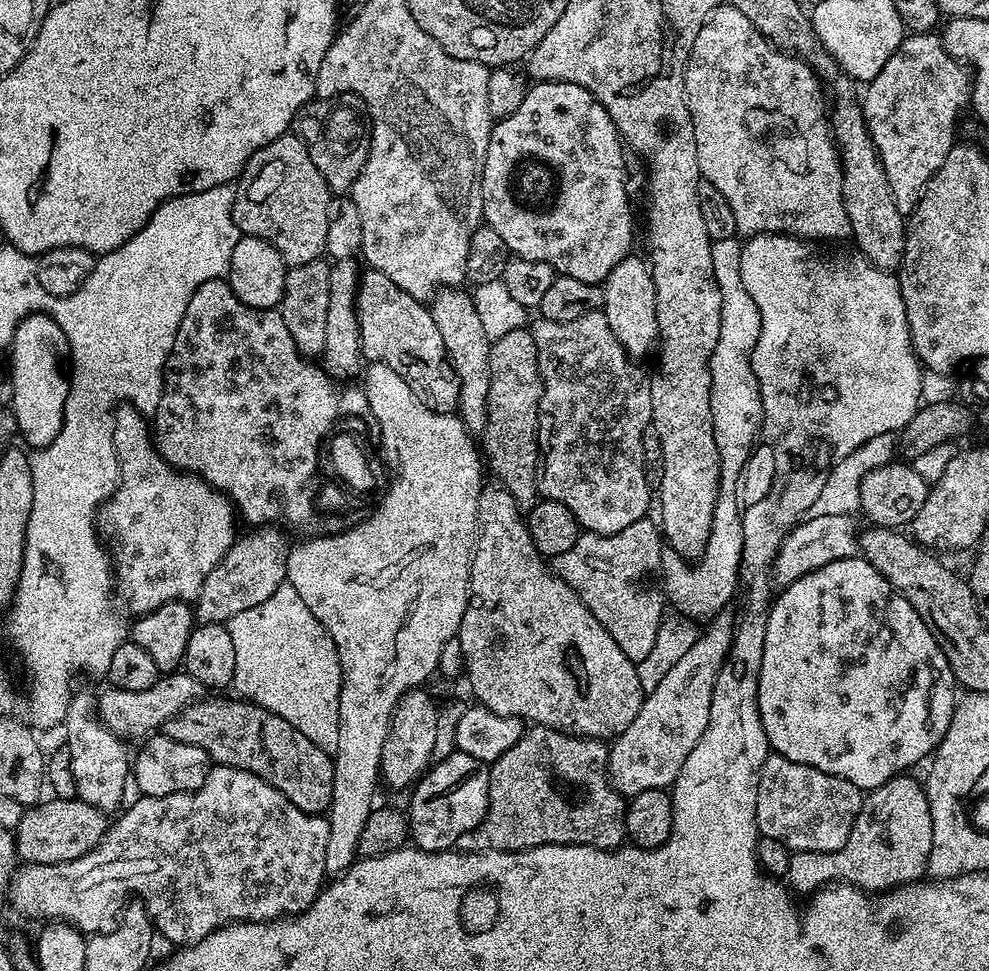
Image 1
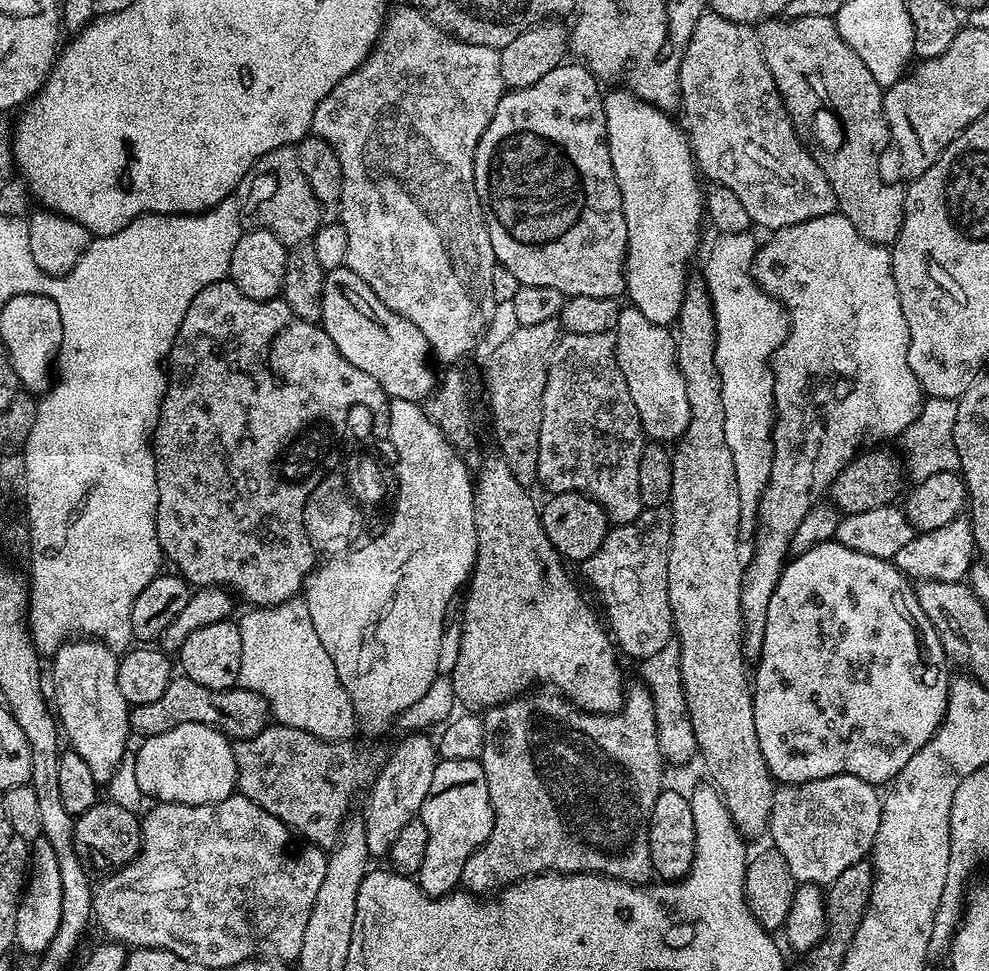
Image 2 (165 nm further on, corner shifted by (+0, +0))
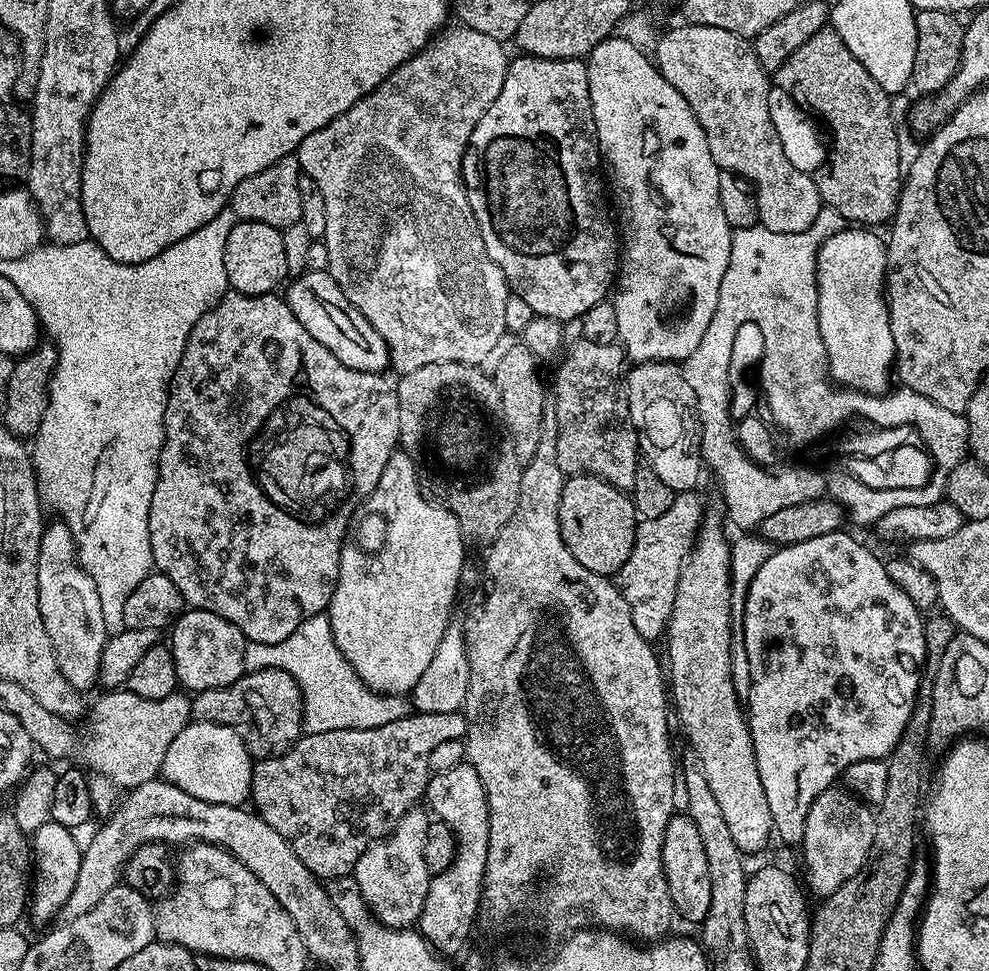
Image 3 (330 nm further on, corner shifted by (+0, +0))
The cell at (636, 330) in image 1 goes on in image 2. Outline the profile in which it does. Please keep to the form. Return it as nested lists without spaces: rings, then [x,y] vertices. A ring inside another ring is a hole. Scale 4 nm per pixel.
[[[631,306],[621,307],[615,331],[618,333],[618,366],[626,378],[626,390],[630,390],[630,402],[634,402],[634,410],[638,414],[645,437],[652,442],[679,440],[690,420],[690,404],[686,398],[686,382],[676,361],[676,342],[673,333],[668,333],[669,329],[665,325],[655,324],[650,318],[646,318],[646,314]]]

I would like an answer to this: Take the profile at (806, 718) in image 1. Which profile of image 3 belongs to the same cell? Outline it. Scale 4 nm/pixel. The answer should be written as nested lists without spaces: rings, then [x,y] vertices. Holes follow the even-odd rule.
[[[837,530],[830,534],[822,534],[822,538],[810,538],[810,542],[798,542],[797,544],[785,544],[777,547],[775,551],[768,555],[758,570],[758,574],[749,582],[748,595],[743,597],[742,600],[742,604],[744,604],[744,637],[742,637],[742,643],[748,655],[748,661],[750,662],[750,686],[746,693],[746,719],[748,721],[748,729],[754,742],[754,754],[758,762],[758,778],[762,778],[762,790],[766,790],[766,802],[770,806],[770,818],[772,819],[772,827],[775,835],[778,837],[778,840],[780,836],[782,843],[792,844],[792,846],[799,845],[802,834],[804,833],[806,814],[810,814],[810,806],[814,802],[814,798],[818,798],[818,794],[822,794],[827,788],[833,787],[843,777],[846,769],[854,766],[854,762],[885,759],[894,750],[894,746],[898,746],[898,742],[902,738],[902,730],[906,730],[906,722],[910,722],[910,714],[915,710],[917,699],[921,695],[920,682],[922,673],[920,673],[920,667],[926,664],[926,657],[928,655],[928,647],[926,646],[926,638],[924,637],[925,617],[922,615],[921,609],[916,608],[914,602],[910,602],[910,598],[906,598],[904,591],[892,581],[885,561],[883,559],[880,561],[866,545],[859,544],[854,537],[847,536],[846,533],[847,531]]]

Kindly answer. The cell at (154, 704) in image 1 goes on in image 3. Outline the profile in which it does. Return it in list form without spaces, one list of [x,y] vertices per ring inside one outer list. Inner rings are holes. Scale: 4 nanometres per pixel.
[[[277,668],[248,672],[230,686],[202,690],[191,697],[192,720],[230,726],[242,738],[253,761],[280,756],[302,735],[304,696],[298,682]]]

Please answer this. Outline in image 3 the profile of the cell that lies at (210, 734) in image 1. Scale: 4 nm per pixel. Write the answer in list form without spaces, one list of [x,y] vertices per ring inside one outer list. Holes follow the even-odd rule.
[[[463,711],[416,712],[386,726],[370,730],[326,730],[322,734],[304,734],[280,756],[258,760],[252,766],[251,807],[302,858],[305,866],[321,881],[337,880],[355,869],[356,859],[373,840],[386,838],[398,826],[402,814],[425,799],[430,773],[430,750],[444,742],[444,736],[467,737],[468,721]]]

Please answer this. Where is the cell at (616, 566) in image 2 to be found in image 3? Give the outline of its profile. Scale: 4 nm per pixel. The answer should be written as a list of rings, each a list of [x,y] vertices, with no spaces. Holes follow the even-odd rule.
[[[699,491],[678,492],[674,506],[662,514],[662,518],[640,520],[636,525],[634,550],[618,574],[618,587],[630,606],[630,614],[638,634],[649,642],[663,637],[668,631],[668,620],[674,610],[674,594],[678,590],[678,578],[684,563],[692,555],[697,535],[706,515],[704,500]]]

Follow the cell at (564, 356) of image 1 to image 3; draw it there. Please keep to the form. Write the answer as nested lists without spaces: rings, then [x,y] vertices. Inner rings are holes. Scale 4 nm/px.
[[[583,338],[577,341],[563,353],[556,372],[558,466],[568,476],[597,476],[616,488],[630,490],[642,453],[630,418],[626,380],[622,372],[620,376],[626,353],[619,343],[598,346]]]

